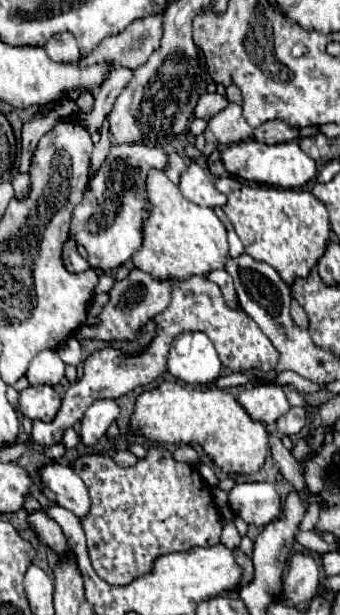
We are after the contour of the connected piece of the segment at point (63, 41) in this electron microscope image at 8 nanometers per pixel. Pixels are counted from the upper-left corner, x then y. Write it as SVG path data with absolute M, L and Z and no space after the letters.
M60 33L60 35L54 35L46 45L44 45L48 57L52 61L66 61L66 63L72 63L72 61L78 61L80 59L80 53L78 53L78 45L76 45L76 39L72 33Z

